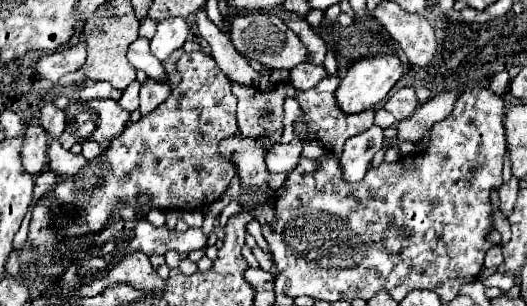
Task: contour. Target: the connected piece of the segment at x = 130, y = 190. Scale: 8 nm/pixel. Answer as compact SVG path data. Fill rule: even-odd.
M192 52L184 54L178 60L178 72L182 74L182 82L170 92L168 100L162 102L154 112L148 116L142 116L138 122L130 124L118 138L114 138L106 150L106 162L92 160L88 170L82 170L80 174L62 180L54 188L54 198L62 206L70 206L78 212L78 226L86 234L98 232L108 218L116 212L118 204L124 200L130 206L136 206L138 192L146 192L152 200L154 208L160 210L192 210L192 208L204 208L212 202L216 202L224 190L228 188L232 176L236 174L234 164L228 158L222 158L218 152L220 140L232 136L238 132L236 124L236 96L230 90L230 80L224 76L224 72L216 66L214 58L210 58L204 52ZM96 166L104 168L104 182L98 184L94 180Z

